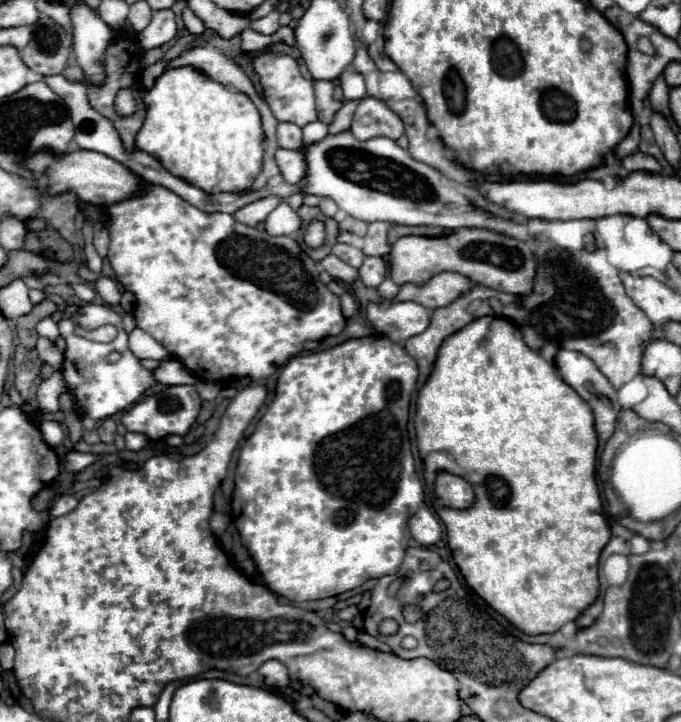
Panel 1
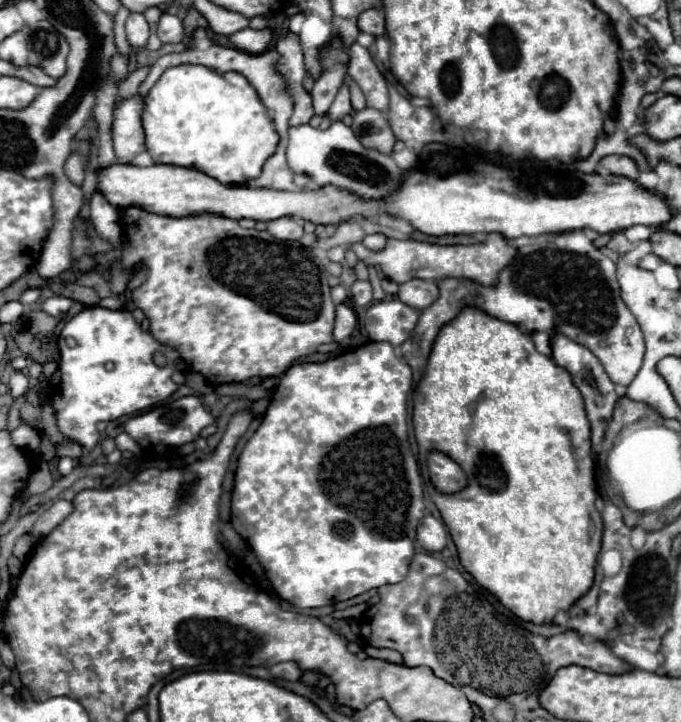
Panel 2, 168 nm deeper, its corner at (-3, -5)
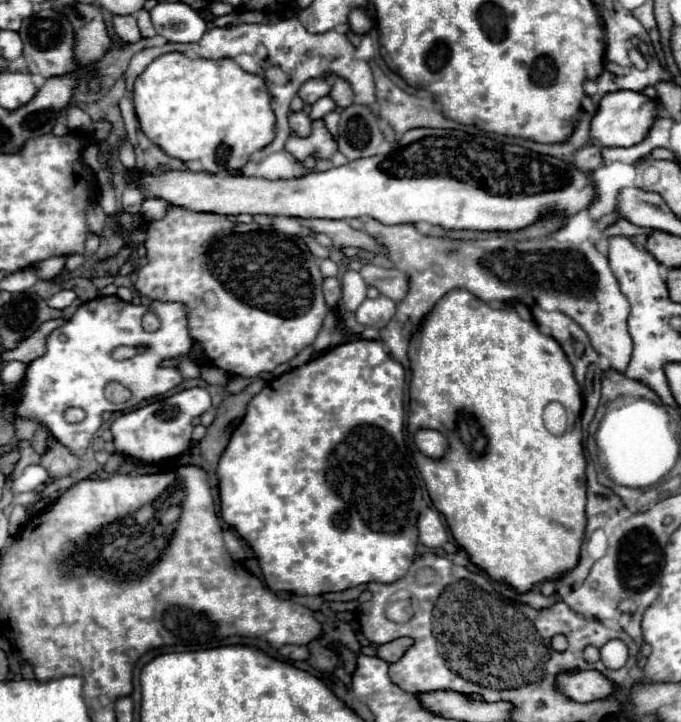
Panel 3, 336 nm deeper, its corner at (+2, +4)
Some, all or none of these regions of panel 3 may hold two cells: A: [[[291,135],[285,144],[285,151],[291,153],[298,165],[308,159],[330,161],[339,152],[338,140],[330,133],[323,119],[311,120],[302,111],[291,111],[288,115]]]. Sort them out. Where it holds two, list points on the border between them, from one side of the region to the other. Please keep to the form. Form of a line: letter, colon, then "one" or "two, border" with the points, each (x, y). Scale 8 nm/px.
A: two, border (311, 120), (310, 129), (306, 135), (301, 135), (291, 130)

